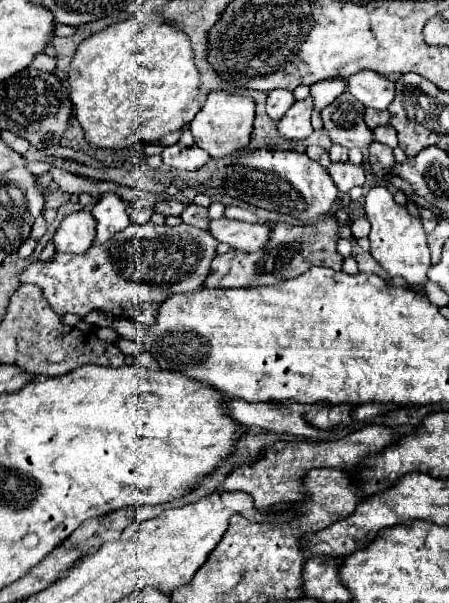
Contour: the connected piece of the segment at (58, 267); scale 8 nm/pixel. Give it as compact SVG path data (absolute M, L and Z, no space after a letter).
M130 224L110 242L102 246L92 244L82 256L56 254L52 262L38 260L30 264L20 280L40 286L54 312L60 316L66 312L86 316L92 310L102 310L116 318L132 316L142 326L154 326L158 308L166 296L172 294L170 288L176 292L194 292L204 284L210 262L216 256L216 246L216 238L196 226Z

